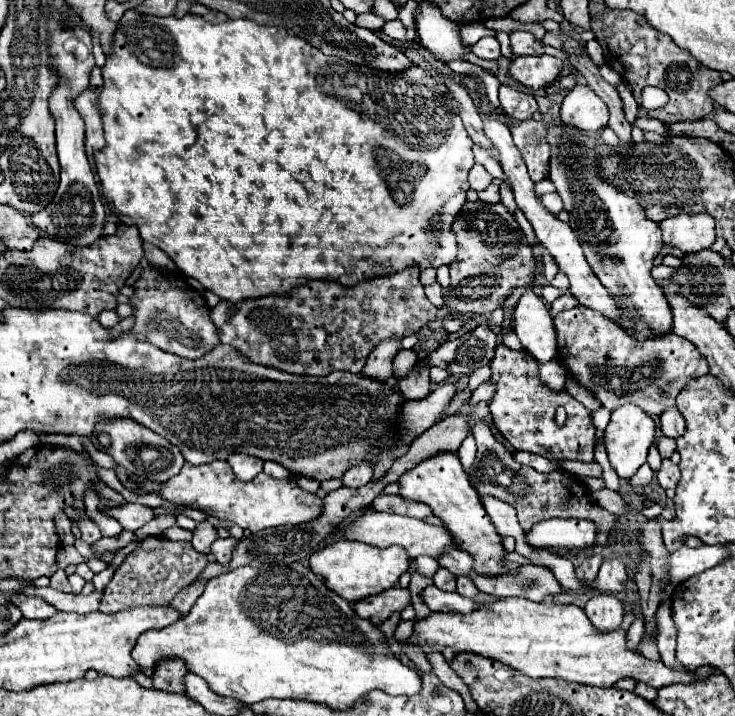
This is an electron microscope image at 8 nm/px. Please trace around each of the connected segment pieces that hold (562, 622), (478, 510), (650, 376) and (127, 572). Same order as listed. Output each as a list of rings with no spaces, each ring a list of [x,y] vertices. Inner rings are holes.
[[[502,598],[494,604],[482,604],[470,614],[430,614],[424,620],[416,620],[412,644],[430,650],[442,650],[450,646],[454,652],[474,652],[502,664],[530,678],[562,678],[568,682],[588,686],[614,686],[620,678],[634,678],[654,688],[668,684],[692,684],[706,680],[714,674],[714,668],[700,666],[696,670],[674,670],[662,660],[648,660],[644,654],[626,648],[626,632],[622,628],[614,632],[598,632],[588,620],[586,612],[574,604],[532,602],[526,598]],[[426,644],[430,648],[426,648]]]
[[[438,452],[426,460],[418,462],[418,466],[406,470],[398,478],[398,484],[400,484],[402,498],[424,502],[432,508],[434,516],[438,516],[444,522],[444,526],[452,532],[454,542],[458,542],[458,548],[466,550],[468,554],[474,556],[476,570],[480,574],[496,576],[496,574],[510,572],[512,568],[516,568],[516,564],[506,564],[506,566],[500,564],[500,558],[506,554],[502,548],[502,540],[500,540],[496,528],[492,526],[492,522],[478,498],[478,492],[470,484],[466,472],[462,470],[458,456],[454,452]]]
[[[580,304],[560,312],[554,318],[554,328],[558,336],[556,360],[608,410],[632,402],[650,410],[650,416],[660,416],[676,404],[678,392],[690,378],[708,372],[704,356],[692,342],[680,336],[658,336],[638,342],[602,314]]]
[[[164,536],[144,538],[140,546],[126,556],[114,578],[104,588],[100,612],[112,614],[132,606],[144,604],[170,604],[172,598],[198,578],[198,572],[208,564],[208,558],[192,548],[190,542],[174,542]]]

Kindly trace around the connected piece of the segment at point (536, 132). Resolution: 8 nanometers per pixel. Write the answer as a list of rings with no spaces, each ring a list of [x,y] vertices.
[[[492,112],[494,118],[498,118],[498,122],[504,122],[510,126],[514,144],[520,148],[522,158],[528,166],[528,174],[534,182],[544,180],[546,178],[546,170],[548,170],[548,156],[550,156],[550,146],[546,142],[546,128],[542,122],[536,122],[534,118],[530,120],[522,120],[522,122],[514,122],[510,120],[510,116],[506,116],[504,112]]]

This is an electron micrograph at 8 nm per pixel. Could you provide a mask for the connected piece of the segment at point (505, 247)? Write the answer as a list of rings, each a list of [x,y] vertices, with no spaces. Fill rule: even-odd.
[[[482,200],[466,202],[452,222],[452,232],[458,238],[458,260],[450,264],[450,286],[444,296],[444,312],[452,316],[484,316],[494,308],[502,308],[514,288],[524,286],[536,270],[536,256],[526,238],[506,210],[504,204],[486,204]]]

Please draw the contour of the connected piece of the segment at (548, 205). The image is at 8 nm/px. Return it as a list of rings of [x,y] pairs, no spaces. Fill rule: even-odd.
[[[550,192],[542,196],[542,204],[546,210],[550,210],[554,216],[558,216],[562,212],[562,200],[558,196],[558,192]]]

